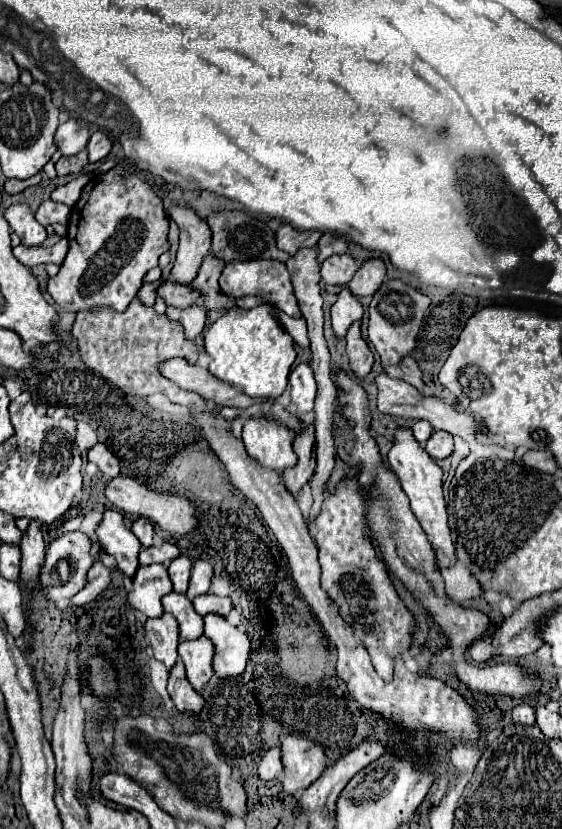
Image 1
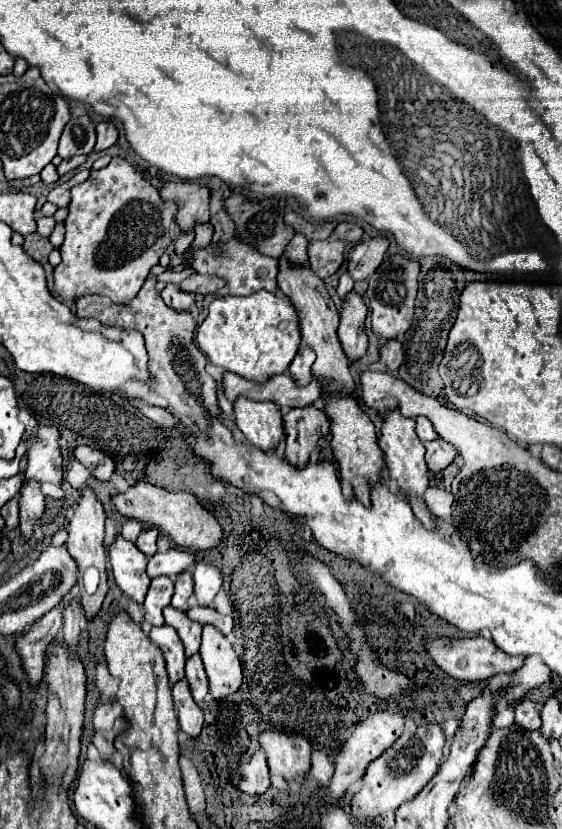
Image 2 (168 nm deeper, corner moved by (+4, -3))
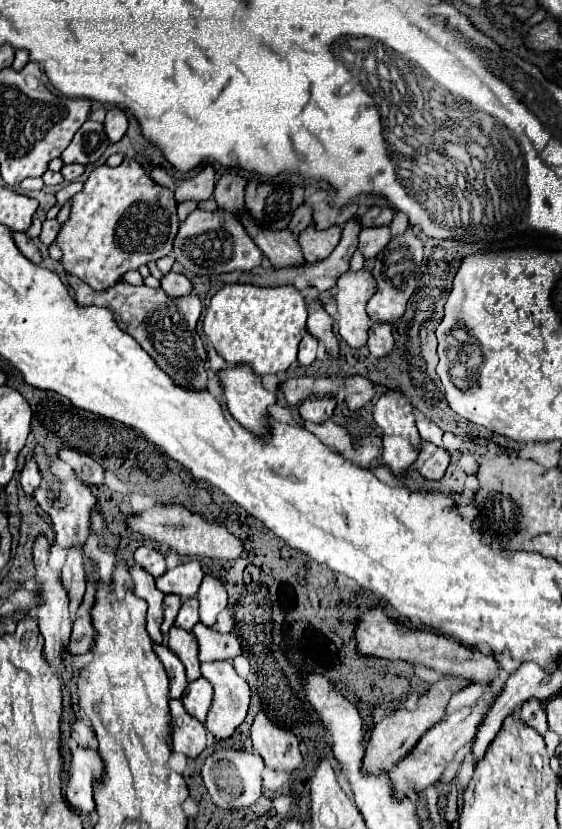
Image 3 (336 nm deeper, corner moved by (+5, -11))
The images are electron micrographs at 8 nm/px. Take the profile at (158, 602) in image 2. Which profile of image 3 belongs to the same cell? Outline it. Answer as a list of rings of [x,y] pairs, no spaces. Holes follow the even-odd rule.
[[[170,594],[164,598],[164,622],[162,622],[162,632],[168,634],[168,630],[174,626],[174,620],[176,620],[176,612],[180,610],[180,598]]]

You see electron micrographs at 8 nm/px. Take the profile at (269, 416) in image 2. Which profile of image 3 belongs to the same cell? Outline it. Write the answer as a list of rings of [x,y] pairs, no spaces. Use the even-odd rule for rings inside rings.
[[[236,364],[220,370],[218,380],[230,414],[250,432],[264,436],[264,432],[268,432],[266,410],[276,402],[276,396],[262,386],[260,378],[254,376],[248,364]]]

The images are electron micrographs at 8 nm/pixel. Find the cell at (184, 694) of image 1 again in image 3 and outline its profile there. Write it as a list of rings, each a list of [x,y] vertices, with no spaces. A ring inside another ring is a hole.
[[[170,700],[172,750],[186,758],[196,758],[206,748],[206,728],[192,718],[180,700]]]

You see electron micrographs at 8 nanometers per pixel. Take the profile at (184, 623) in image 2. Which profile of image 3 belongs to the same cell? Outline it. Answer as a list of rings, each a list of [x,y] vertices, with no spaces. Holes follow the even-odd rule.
[[[172,626],[168,634],[168,648],[182,660],[186,668],[188,680],[198,680],[200,678],[200,662],[198,662],[198,644],[192,632],[180,632],[180,628]]]

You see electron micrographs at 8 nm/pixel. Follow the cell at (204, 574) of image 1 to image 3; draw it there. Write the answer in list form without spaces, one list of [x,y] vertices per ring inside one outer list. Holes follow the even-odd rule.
[[[204,576],[198,600],[200,600],[200,620],[204,626],[212,628],[216,624],[216,616],[228,606],[228,594],[224,584],[212,576]]]

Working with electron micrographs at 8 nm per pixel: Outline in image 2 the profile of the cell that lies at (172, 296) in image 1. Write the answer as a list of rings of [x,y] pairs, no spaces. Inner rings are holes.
[[[193,274],[189,276],[187,280],[183,280],[179,284],[179,288],[183,292],[193,292],[193,294],[201,294],[201,296],[207,296],[207,294],[219,294],[223,292],[223,282],[219,278],[211,278],[211,276],[201,276],[201,274]]]

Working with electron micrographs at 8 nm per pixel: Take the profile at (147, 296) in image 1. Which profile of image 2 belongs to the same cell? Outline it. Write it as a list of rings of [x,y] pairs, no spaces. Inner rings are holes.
[[[191,231],[187,234],[180,235],[175,242],[175,252],[177,255],[184,255],[195,238],[195,232]]]

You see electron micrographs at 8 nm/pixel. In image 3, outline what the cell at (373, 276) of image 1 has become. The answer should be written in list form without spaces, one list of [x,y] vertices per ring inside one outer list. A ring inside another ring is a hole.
[[[376,226],[376,228],[364,228],[360,232],[360,244],[364,258],[376,258],[376,254],[388,244],[390,240],[390,228],[388,226]]]

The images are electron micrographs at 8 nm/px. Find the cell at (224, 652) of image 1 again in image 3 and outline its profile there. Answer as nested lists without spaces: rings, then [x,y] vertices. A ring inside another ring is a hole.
[[[208,662],[200,666],[202,676],[214,686],[214,700],[210,706],[210,712],[206,716],[206,730],[214,734],[216,740],[226,740],[230,738],[236,728],[244,722],[246,714],[248,714],[248,706],[250,706],[250,688],[248,684],[236,674],[236,670],[232,668],[230,662]]]

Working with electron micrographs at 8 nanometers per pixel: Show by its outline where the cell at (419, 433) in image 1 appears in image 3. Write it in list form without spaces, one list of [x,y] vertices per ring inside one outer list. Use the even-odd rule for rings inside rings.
[[[428,418],[418,420],[416,426],[418,426],[418,432],[420,432],[422,440],[432,442],[432,444],[436,444],[436,446],[442,446],[442,434],[444,434],[444,432],[442,432],[442,428],[438,428],[432,420],[428,420]]]

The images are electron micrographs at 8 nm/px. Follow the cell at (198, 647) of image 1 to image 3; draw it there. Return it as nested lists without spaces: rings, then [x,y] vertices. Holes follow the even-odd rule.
[[[204,678],[190,682],[182,694],[182,704],[190,716],[204,722],[212,704],[212,684],[208,684]]]

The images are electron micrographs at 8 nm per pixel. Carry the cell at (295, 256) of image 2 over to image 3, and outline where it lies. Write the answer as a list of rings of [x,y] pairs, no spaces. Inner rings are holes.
[[[306,202],[300,204],[300,208],[294,212],[294,218],[290,220],[290,230],[294,232],[294,236],[300,234],[300,230],[304,230],[312,220],[312,206],[308,206]]]

